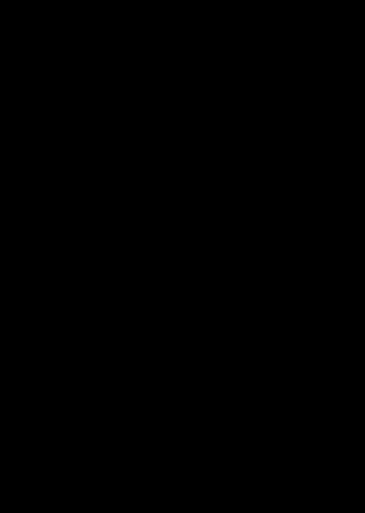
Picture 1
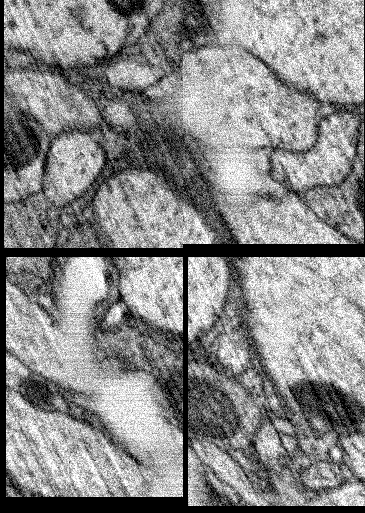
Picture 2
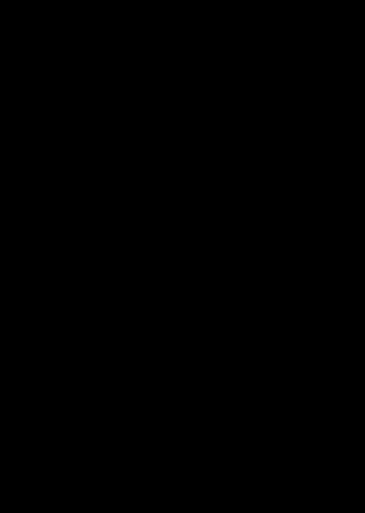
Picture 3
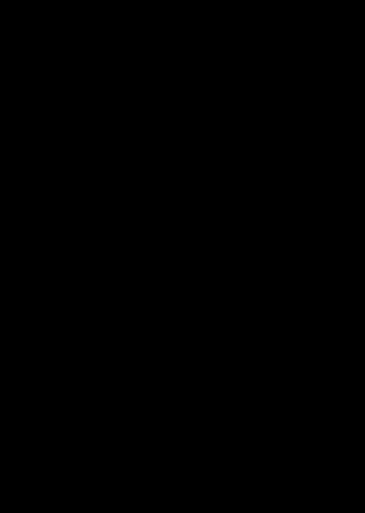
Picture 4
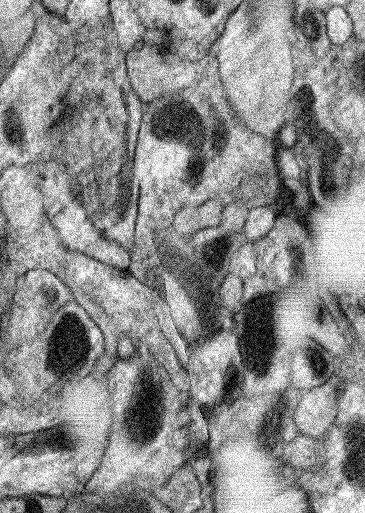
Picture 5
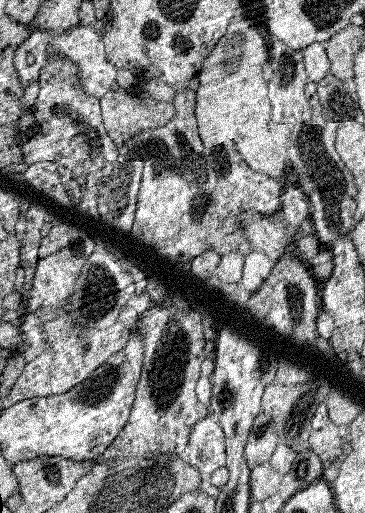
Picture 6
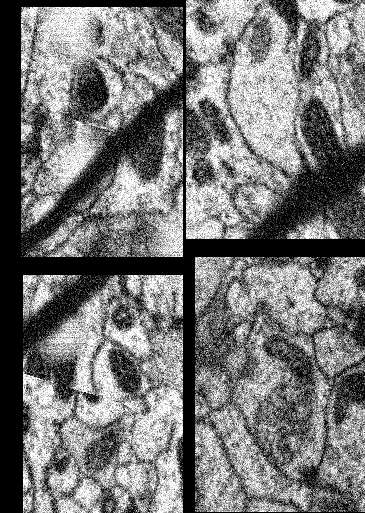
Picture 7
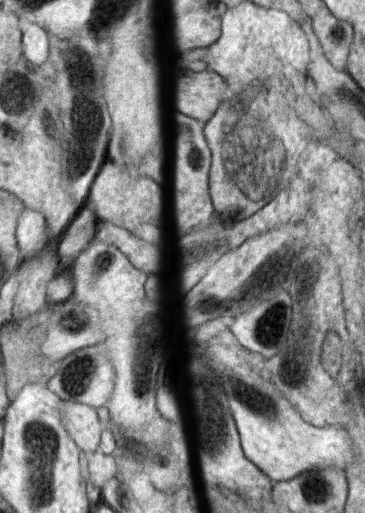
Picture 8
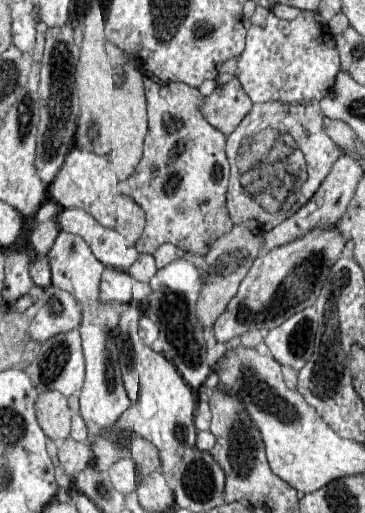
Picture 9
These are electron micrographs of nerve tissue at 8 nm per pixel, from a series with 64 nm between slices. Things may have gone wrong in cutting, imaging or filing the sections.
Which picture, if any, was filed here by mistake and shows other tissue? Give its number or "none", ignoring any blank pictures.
2

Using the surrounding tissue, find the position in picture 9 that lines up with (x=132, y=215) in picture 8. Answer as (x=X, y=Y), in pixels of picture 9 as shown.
(x=99, y=203)

